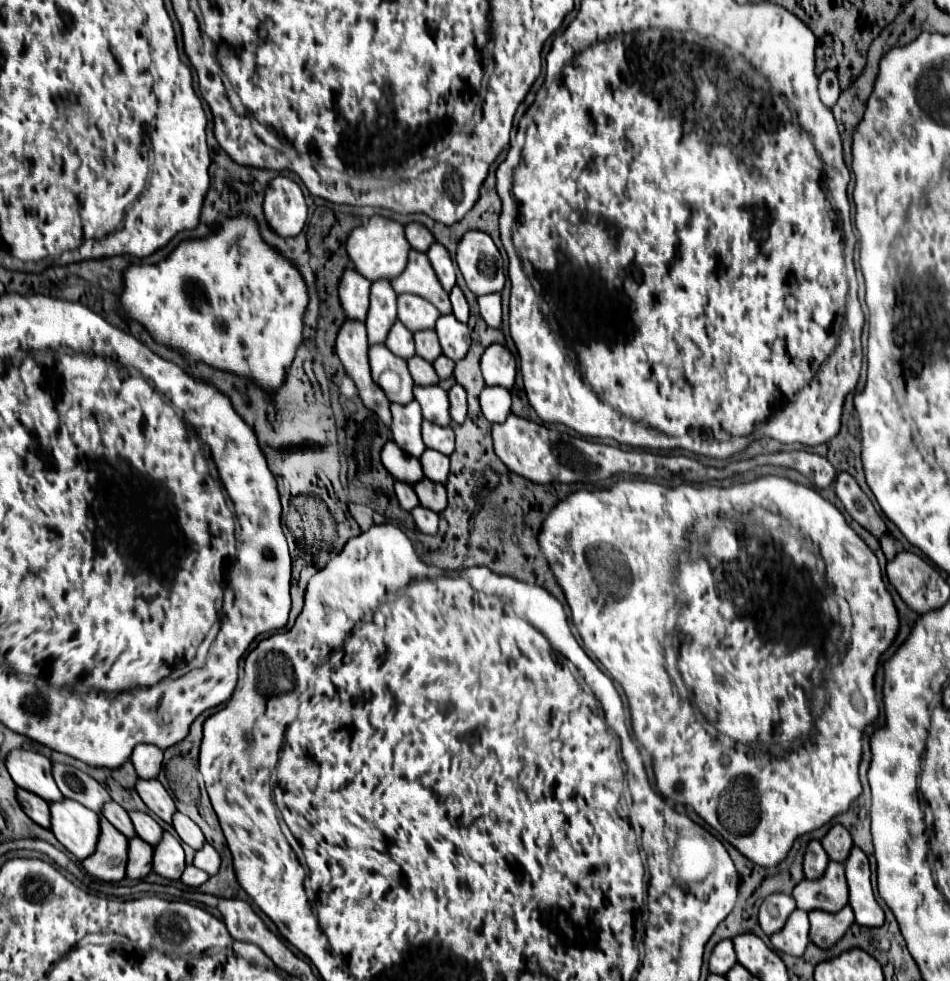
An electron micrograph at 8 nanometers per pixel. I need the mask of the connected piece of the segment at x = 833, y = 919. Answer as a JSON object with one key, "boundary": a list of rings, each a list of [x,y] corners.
{"boundary":[[[846,905],[838,913],[810,911],[810,941],[816,943],[816,947],[820,949],[830,949],[836,941],[842,939],[842,935],[848,931],[852,923],[854,913],[850,905]]]}

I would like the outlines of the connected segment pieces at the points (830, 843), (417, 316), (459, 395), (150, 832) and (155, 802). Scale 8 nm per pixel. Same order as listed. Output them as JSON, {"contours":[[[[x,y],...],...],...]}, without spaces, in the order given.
{"contours":[[[[834,825],[826,837],[822,839],[822,847],[824,851],[828,853],[830,861],[836,861],[836,863],[844,863],[848,859],[848,853],[852,849],[852,837],[850,833],[846,831],[846,827],[842,825]]],[[[398,295],[398,319],[402,325],[416,333],[424,329],[434,329],[436,319],[440,313],[436,313],[436,307],[428,305],[422,297],[412,297],[412,295]]],[[[454,385],[448,391],[448,399],[450,399],[450,413],[452,413],[452,421],[462,425],[466,419],[466,391],[460,385]]],[[[130,811],[130,819],[134,823],[136,835],[142,837],[146,843],[156,845],[162,839],[162,827],[150,815],[140,813],[140,811]]],[[[140,779],[136,789],[150,811],[154,811],[166,823],[172,823],[172,815],[176,813],[176,805],[174,805],[170,793],[162,787],[162,783],[158,779],[148,779],[148,781]]]]}

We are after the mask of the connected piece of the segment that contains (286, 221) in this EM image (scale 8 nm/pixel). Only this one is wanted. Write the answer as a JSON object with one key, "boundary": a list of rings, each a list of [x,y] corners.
{"boundary":[[[284,175],[270,181],[262,209],[268,227],[280,237],[296,237],[306,223],[306,201],[302,189]]]}

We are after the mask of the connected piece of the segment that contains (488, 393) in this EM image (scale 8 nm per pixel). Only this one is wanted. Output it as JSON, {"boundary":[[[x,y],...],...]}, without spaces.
{"boundary":[[[486,387],[480,393],[480,407],[482,407],[482,415],[490,421],[490,423],[504,423],[506,417],[510,415],[510,391],[502,389],[502,387]]]}

